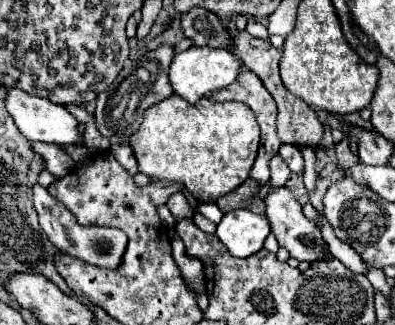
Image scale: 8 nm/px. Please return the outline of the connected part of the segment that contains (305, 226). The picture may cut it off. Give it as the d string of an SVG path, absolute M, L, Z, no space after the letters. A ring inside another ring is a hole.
M270 187L266 199L266 217L272 225L272 231L280 243L280 247L286 247L290 251L290 255L298 261L318 261L318 259L326 259L324 255L324 239L320 235L320 231L316 229L314 223L310 223L304 213L302 213L302 205L294 199L292 191L288 187Z

